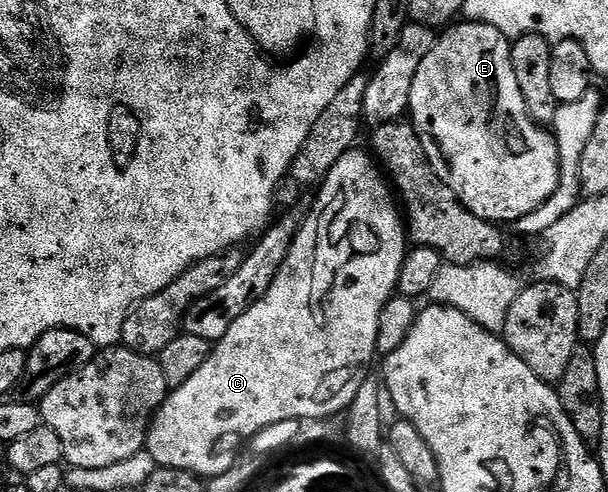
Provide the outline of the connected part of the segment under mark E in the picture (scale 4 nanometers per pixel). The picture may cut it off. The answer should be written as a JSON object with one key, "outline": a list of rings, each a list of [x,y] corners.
{"outline":[[[477,21],[460,24],[446,28],[431,47],[431,55],[423,59],[419,75],[411,83],[408,116],[433,169],[455,191],[463,207],[484,221],[512,223],[551,199],[561,178],[559,147],[552,132],[533,121],[523,103],[523,91],[519,91],[515,67],[511,67],[510,38]]]}

